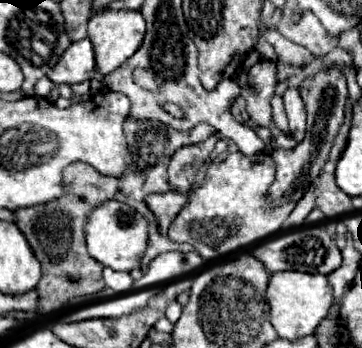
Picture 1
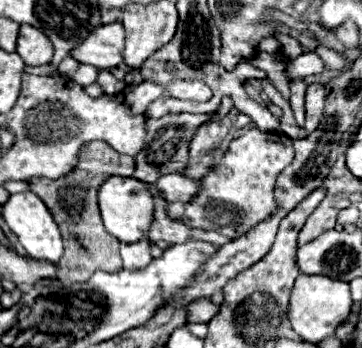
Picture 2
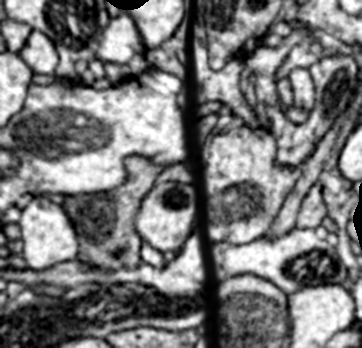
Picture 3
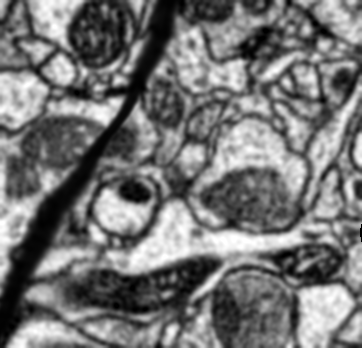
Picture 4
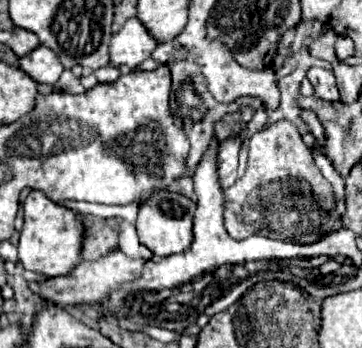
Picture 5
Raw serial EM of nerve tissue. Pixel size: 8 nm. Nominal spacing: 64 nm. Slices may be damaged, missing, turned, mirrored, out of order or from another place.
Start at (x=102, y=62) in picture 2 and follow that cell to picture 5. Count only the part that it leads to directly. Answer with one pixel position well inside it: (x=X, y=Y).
(x=132, y=46)

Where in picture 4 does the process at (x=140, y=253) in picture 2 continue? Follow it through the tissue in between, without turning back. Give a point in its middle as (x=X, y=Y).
(x=97, y=236)

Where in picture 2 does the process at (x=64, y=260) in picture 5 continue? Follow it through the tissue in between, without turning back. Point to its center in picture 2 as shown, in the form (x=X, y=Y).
(x=37, y=230)

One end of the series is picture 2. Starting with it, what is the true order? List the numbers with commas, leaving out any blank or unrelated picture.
2, 1, 3, 4, 5

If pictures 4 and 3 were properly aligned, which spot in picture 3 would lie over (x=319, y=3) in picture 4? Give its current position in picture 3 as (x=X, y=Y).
(x=315, y=1)

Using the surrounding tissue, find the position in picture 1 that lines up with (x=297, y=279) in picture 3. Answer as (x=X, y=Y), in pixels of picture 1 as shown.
(x=282, y=265)

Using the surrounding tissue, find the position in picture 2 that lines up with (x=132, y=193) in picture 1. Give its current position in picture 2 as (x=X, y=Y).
(x=149, y=173)

